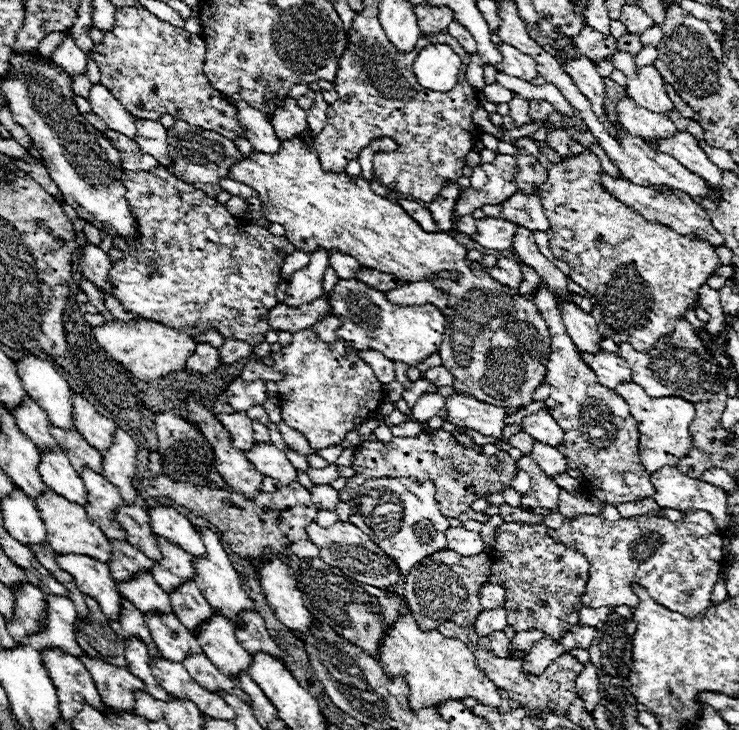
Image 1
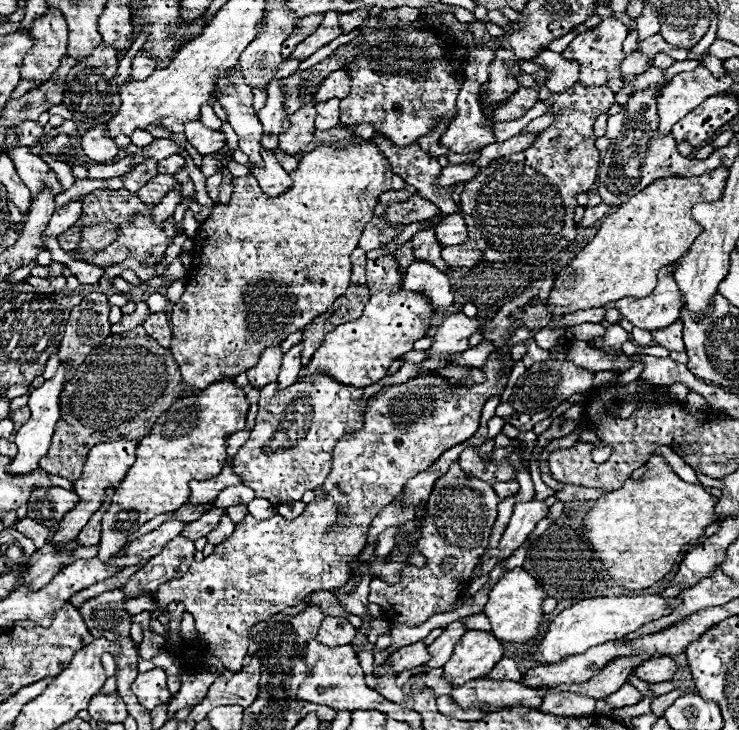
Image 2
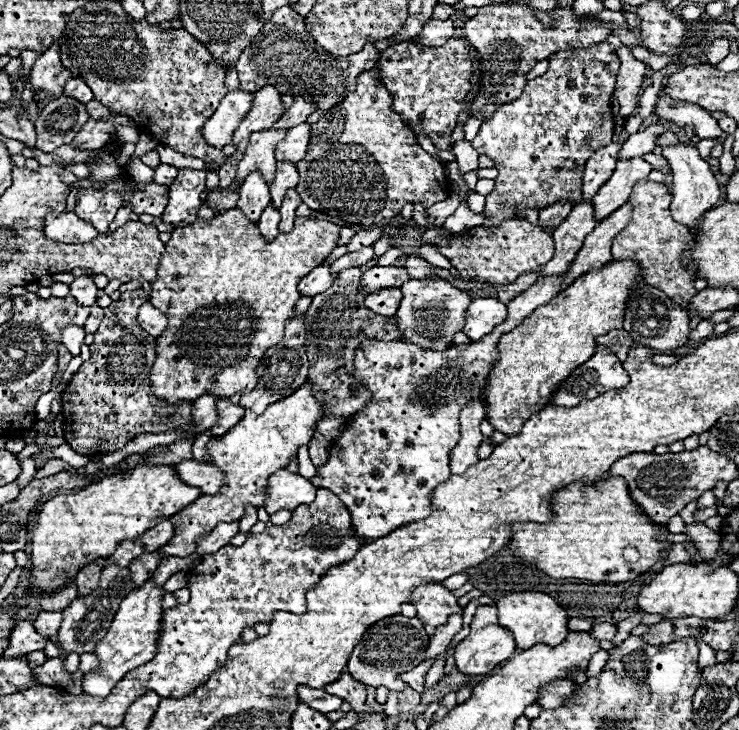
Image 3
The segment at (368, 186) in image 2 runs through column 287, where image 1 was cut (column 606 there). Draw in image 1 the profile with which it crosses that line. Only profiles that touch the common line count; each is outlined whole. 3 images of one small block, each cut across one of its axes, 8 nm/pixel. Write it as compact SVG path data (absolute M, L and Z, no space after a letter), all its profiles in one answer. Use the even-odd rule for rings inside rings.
M590 150L550 164L548 180L540 186L544 210L550 220L550 228L546 230L548 242L554 256L570 266L568 278L592 296L590 314L596 318L600 336L606 336L616 344L626 342L638 352L650 352L660 338L674 332L676 322L680 322L688 310L698 308L700 288L710 276L716 276L722 262L712 244L696 236L682 236L660 222L650 222L634 208L610 196L600 186L600 172L600 160Z

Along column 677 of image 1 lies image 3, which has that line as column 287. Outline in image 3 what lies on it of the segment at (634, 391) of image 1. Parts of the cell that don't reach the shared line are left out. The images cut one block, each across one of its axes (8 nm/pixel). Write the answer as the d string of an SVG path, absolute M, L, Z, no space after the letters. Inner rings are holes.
M306 382L292 396L270 404L264 414L246 410L244 418L240 420L240 424L236 424L236 428L232 428L232 432L212 438L208 442L208 452L212 456L212 464L222 468L226 474L224 488L216 496L202 494L188 508L178 512L180 518L172 516L176 534L164 548L160 548L160 552L164 556L186 558L196 550L196 538L210 532L216 524L240 520L246 506L262 508L268 490L268 476L272 476L272 472L278 472L280 468L286 468L288 462L298 454L298 448L310 444L310 438L314 436L316 424L318 420L322 420L322 416L324 404L316 400L310 382Z

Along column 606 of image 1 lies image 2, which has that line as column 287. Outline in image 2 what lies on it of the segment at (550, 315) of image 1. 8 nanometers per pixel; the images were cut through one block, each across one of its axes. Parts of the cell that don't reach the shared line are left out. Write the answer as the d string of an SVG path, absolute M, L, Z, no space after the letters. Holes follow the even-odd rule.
M324 374L304 378L302 382L296 382L284 390L278 390L276 384L266 384L260 390L256 426L252 428L246 444L230 462L232 468L236 468L242 484L248 484L248 488L252 488L258 498L266 498L274 506L300 500L306 490L318 488L332 470L332 448L336 442L346 434L358 432L364 424L364 408L368 406L368 400L362 396L364 388L344 386Z

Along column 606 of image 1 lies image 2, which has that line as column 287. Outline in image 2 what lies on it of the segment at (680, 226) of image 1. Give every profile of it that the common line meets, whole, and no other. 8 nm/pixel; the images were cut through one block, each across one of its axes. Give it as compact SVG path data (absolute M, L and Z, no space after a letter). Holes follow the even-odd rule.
M262 150L262 160L264 160L264 168L254 168L252 176L258 180L260 188L268 196L284 194L286 188L292 186L292 180L284 172L284 168L280 166L280 162L276 160L276 154L268 152L268 150Z

